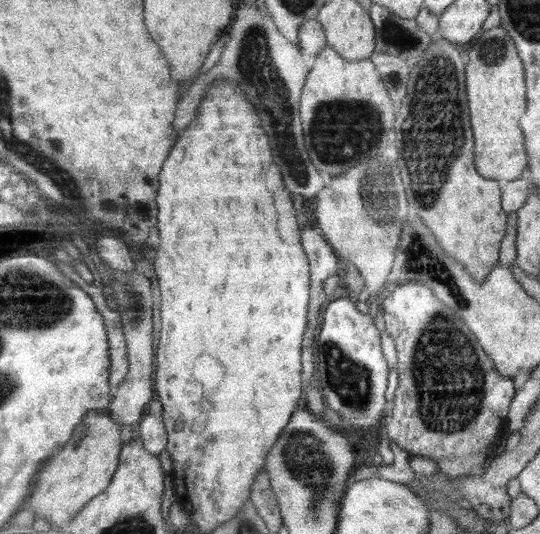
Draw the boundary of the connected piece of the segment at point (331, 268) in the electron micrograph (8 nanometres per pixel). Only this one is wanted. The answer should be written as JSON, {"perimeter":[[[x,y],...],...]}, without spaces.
{"perimeter":[[[308,226],[302,233],[303,246],[311,261],[311,305],[308,307],[308,327],[304,333],[304,377],[312,380],[312,347],[314,327],[324,323],[324,305],[330,300],[324,293],[324,281],[332,275],[341,275],[340,257],[317,226]]]}

